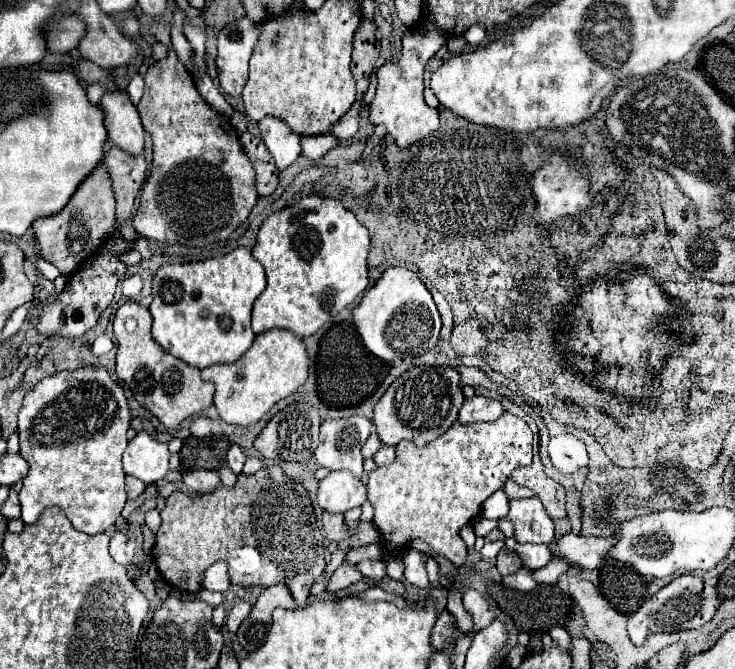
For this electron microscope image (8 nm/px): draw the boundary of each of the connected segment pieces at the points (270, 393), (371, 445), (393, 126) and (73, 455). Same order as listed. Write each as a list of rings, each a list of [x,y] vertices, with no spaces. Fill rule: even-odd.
[[[265,330],[257,334],[251,348],[233,364],[215,364],[201,370],[203,380],[215,382],[215,406],[221,420],[229,424],[249,426],[259,422],[279,400],[293,394],[309,376],[309,354],[303,340],[291,330]]]
[[[373,432],[373,434],[369,436],[369,440],[363,444],[363,456],[365,456],[365,458],[373,458],[379,448],[381,448],[381,440],[379,440],[379,436]]]
[[[421,18],[413,30],[405,34],[399,62],[385,62],[377,68],[377,92],[369,106],[369,120],[373,124],[385,124],[399,148],[411,146],[439,128],[439,112],[423,100],[423,70],[427,60],[445,44],[445,40],[447,36],[431,20]]]
[[[83,366],[77,370],[63,370],[43,378],[33,386],[23,400],[19,412],[19,454],[29,462],[29,474],[21,488],[21,518],[25,524],[39,520],[45,508],[59,508],[69,522],[87,534],[105,532],[121,516],[125,506],[125,472],[121,468],[121,454],[127,448],[127,430],[131,414],[123,386],[105,370],[97,366]]]

